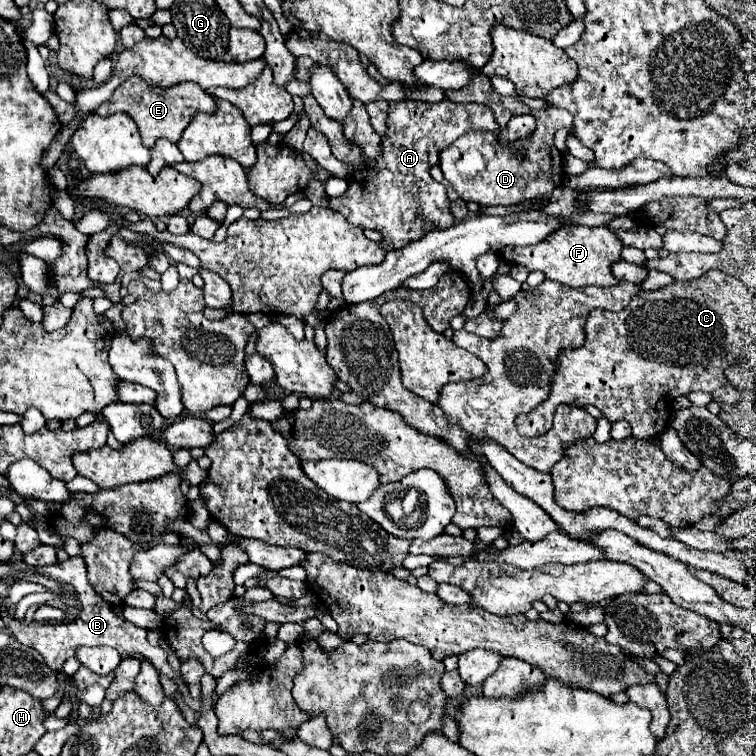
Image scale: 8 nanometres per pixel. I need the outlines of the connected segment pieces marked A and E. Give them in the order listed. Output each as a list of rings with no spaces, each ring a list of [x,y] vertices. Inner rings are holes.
[[[304,98],[304,112],[310,118],[312,128],[322,132],[332,144],[336,158],[352,162],[358,170],[348,180],[348,190],[340,198],[330,198],[330,208],[340,212],[350,224],[360,228],[372,228],[384,236],[384,242],[392,244],[394,250],[404,248],[412,240],[420,240],[424,232],[444,230],[454,226],[454,214],[450,210],[450,200],[446,188],[432,180],[430,168],[438,164],[438,154],[442,148],[450,146],[464,132],[494,130],[496,120],[486,104],[456,104],[442,100],[438,104],[426,102],[390,102],[392,112],[388,112],[388,134],[382,138],[384,154],[374,166],[364,158],[356,144],[350,144],[342,134],[342,124],[328,120],[320,104],[314,98]]]
[[[132,76],[124,84],[120,84],[120,88],[116,88],[116,92],[112,92],[110,100],[100,104],[100,108],[96,108],[96,112],[98,112],[98,116],[126,112],[138,124],[142,144],[152,148],[158,138],[168,138],[170,142],[178,142],[184,128],[188,126],[188,122],[192,120],[192,116],[198,110],[210,112],[214,108],[216,108],[214,100],[198,84],[184,82],[184,84],[174,84],[172,88],[152,88],[152,84],[144,84],[144,80],[140,80],[140,76]]]

